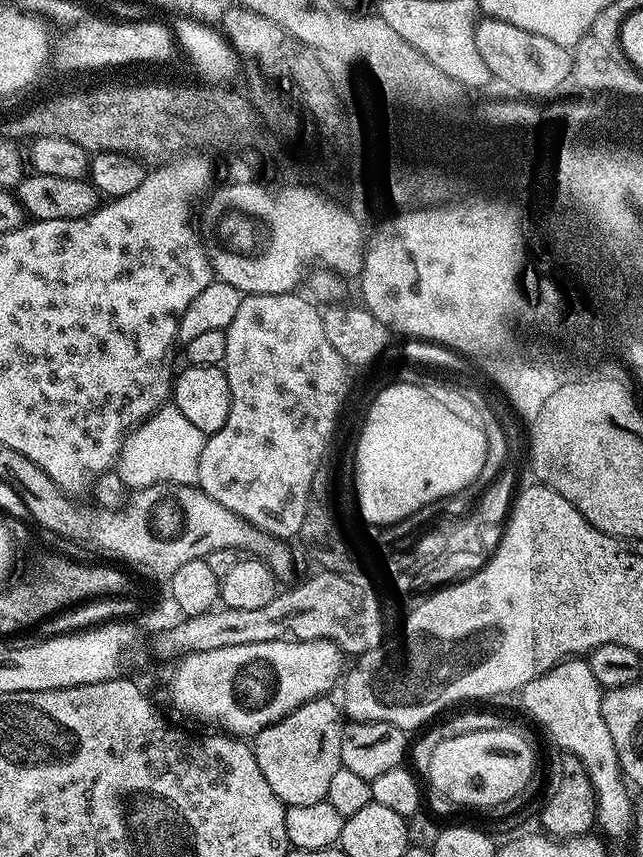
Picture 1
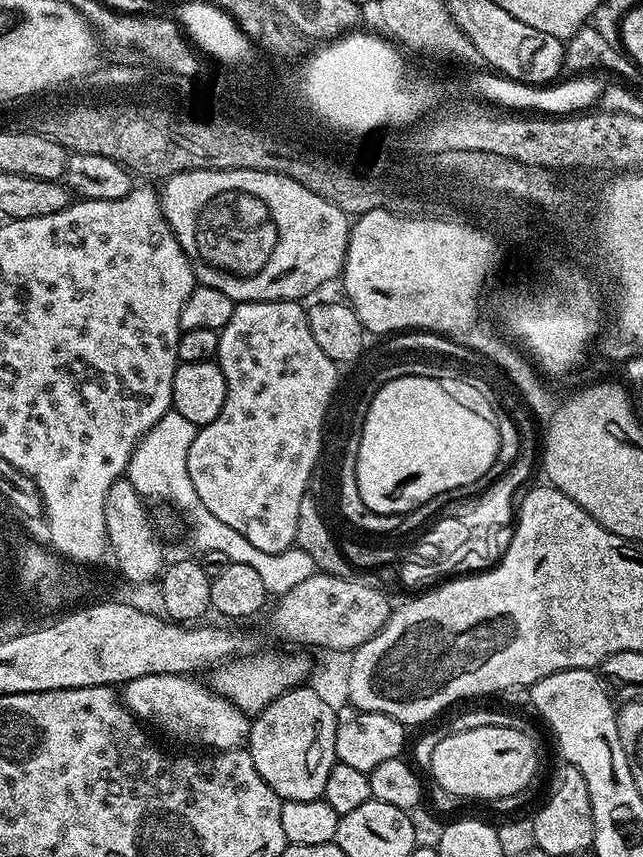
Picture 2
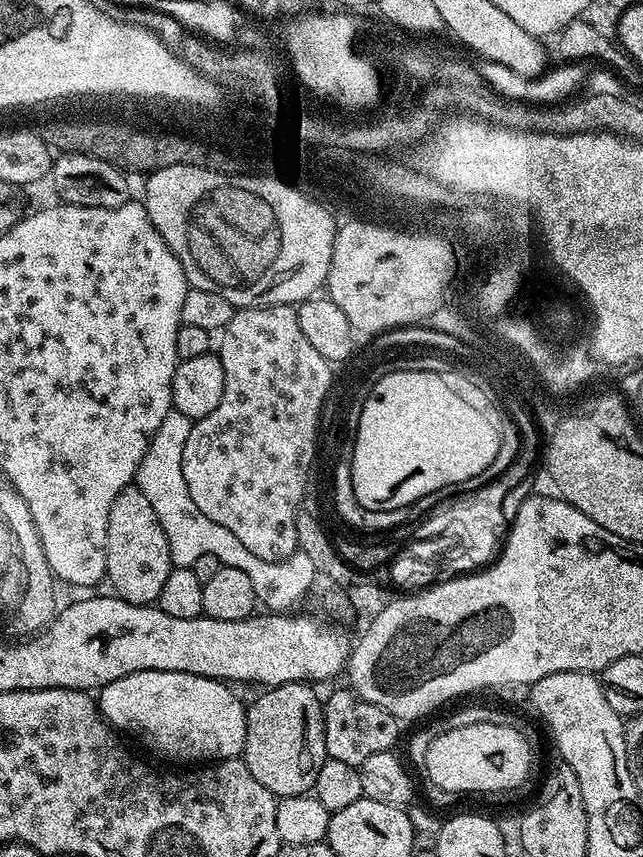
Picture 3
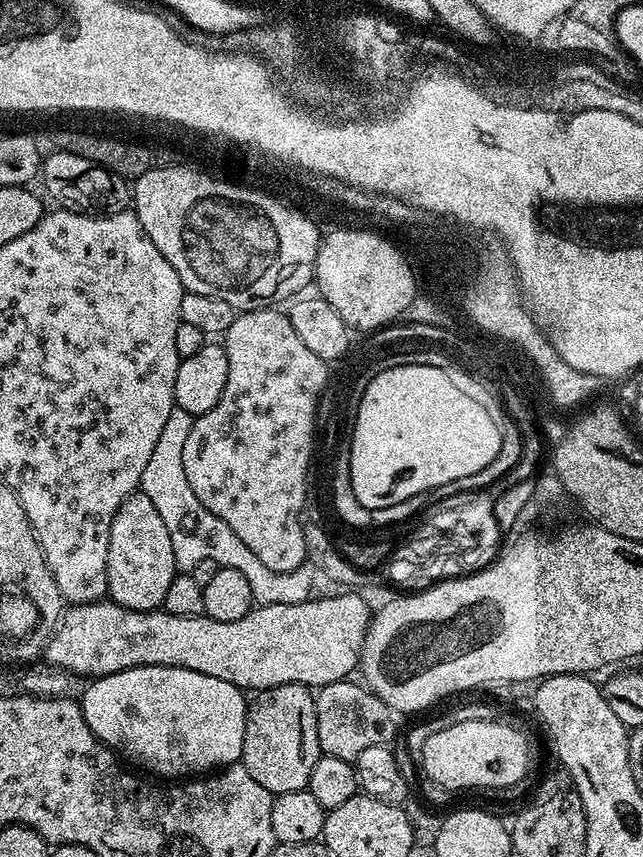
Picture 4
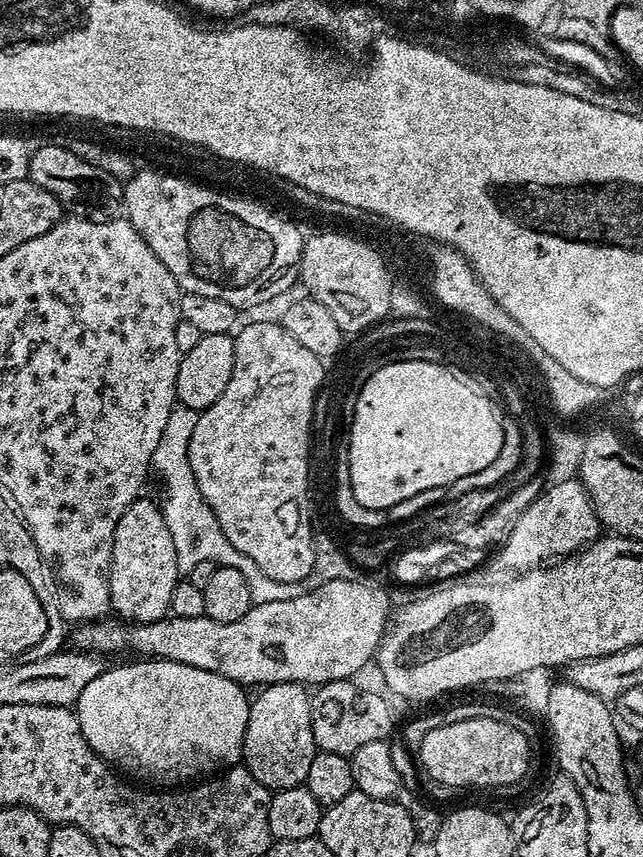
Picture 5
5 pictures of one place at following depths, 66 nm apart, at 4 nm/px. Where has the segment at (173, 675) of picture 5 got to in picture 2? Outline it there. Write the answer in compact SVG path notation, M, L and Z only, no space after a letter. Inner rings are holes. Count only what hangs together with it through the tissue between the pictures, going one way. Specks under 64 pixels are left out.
M150 674L146 678L134 678L129 684L123 685L122 703L137 720L145 725L157 728L184 744L201 744L204 750L228 752L232 748L243 749L248 742L249 717L245 712L213 692L207 683L199 684L199 679L191 675L171 676L170 674Z

